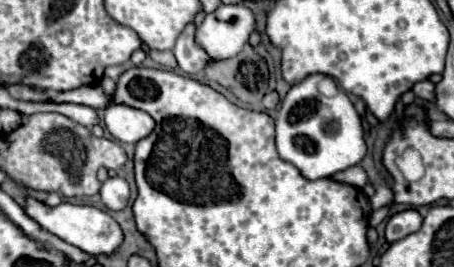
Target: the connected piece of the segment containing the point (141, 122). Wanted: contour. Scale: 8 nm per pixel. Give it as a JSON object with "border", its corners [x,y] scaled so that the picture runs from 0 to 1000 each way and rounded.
{"border":[[[249,378],[231,401],[227,453],[236,491],[267,536],[302,536],[341,476],[341,453],[328,438],[328,423]]]}

